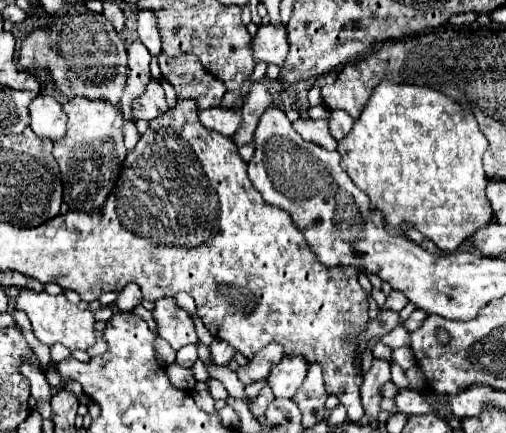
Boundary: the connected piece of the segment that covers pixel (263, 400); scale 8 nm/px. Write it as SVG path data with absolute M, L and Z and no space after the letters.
M264 386L262 388L262 392L254 398L254 410L252 410L252 414L254 416L262 416L264 412L266 412L266 408L268 408L268 404L274 400L274 396L272 396L272 390L268 388L268 386Z

